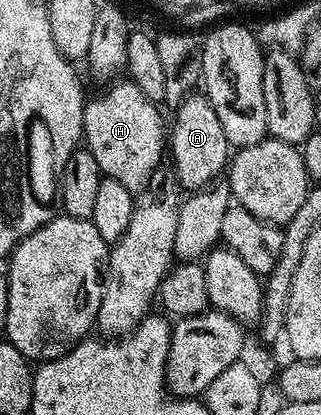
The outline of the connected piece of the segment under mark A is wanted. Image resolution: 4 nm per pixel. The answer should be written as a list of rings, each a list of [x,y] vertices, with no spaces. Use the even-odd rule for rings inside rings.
[[[203,94],[188,96],[174,109],[173,120],[170,120],[170,160],[176,166],[176,180],[184,190],[199,190],[208,187],[217,179],[216,176],[225,171],[230,163],[230,145],[226,134],[222,134],[222,126],[218,123],[218,114],[214,114],[214,106],[210,106],[208,97]]]

